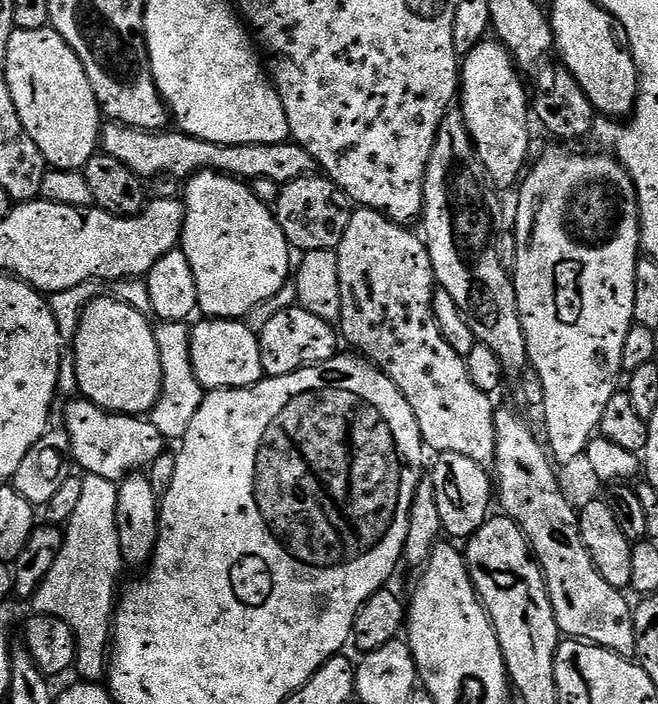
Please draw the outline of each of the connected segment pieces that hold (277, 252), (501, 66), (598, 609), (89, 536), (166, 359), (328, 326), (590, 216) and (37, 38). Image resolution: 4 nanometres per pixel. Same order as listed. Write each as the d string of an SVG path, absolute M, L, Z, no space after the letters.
M196 172L187 177L182 195L184 205L184 229L180 235L180 244L194 270L194 282L198 286L198 308L205 317L214 320L240 320L247 317L262 302L274 298L278 290L289 283L288 239L278 226L273 209L258 202L251 187L245 181L234 176L225 176L222 172Z
M485 38L478 46L474 46L474 50L470 50L470 54L463 57L460 70L458 110L464 115L466 130L474 142L476 153L489 180L500 190L512 187L515 189L518 181L525 175L526 165L529 163L528 147L532 144L532 132L528 129L530 96L529 93L528 96L524 93L524 84L520 81L519 74L521 75L516 61L508 53L507 48L495 38Z
M497 407L496 410L496 463L494 465L494 488L498 493L498 502L503 515L513 520L524 532L532 555L540 563L544 571L544 581L550 594L550 602L554 606L554 618L558 622L561 633L565 637L583 640L596 644L620 656L629 658L636 656L636 622L634 608L624 597L625 593L610 585L598 572L586 546L583 544L579 528L578 512L571 502L560 492L561 481L556 480L557 469L546 451L545 445L536 441L528 424L512 408Z
M85 475L82 479L82 499L63 529L64 545L50 566L50 574L38 586L30 601L41 616L57 616L66 622L75 636L75 672L86 680L100 681L107 671L111 627L118 587L116 579L122 569L116 507L117 485L106 478Z
M163 321L155 327L155 341L158 344L159 362L162 364L162 390L158 402L148 414L148 419L170 442L178 442L184 438L206 395L206 390L194 374L190 358L190 340L191 329L183 321Z
M299 306L284 308L278 314L274 314L270 322L262 326L258 339L265 377L285 376L303 368L310 368L314 364L331 360L338 352L337 329L331 323L318 318L315 314L310 314L309 310L304 310Z
M556 147L560 148L550 149L536 165L533 163L527 169L518 188L520 197L516 200L516 225L514 225L516 245L518 246L518 262L514 273L514 283L520 321L528 347L528 363L536 370L545 391L542 413L544 413L544 424L548 427L546 444L550 449L551 459L560 465L572 464L579 456L581 459L587 453L588 444L592 441L593 436L597 435L602 422L602 413L606 411L606 402L610 402L610 398L618 391L616 379L619 376L621 379L624 366L622 346L626 346L626 334L632 329L634 323L635 268L637 261L641 259L642 249L640 246L640 203L636 197L634 182L623 164L608 154L600 154L604 156L571 156L564 149L567 147Z
M50 26L42 30L22 30L17 28L15 32L10 34L10 42L6 50L6 82L10 86L10 98L14 98L14 110L18 110L18 118L22 118L22 126L26 126L26 134L30 134L30 138L34 138L34 146L38 146L45 165L49 169L61 172L79 172L83 170L90 162L90 158L97 155L100 148L102 113L100 111L100 103L96 101L96 95L90 86L90 78L86 78L86 70L82 66L78 54L74 54L72 47Z

